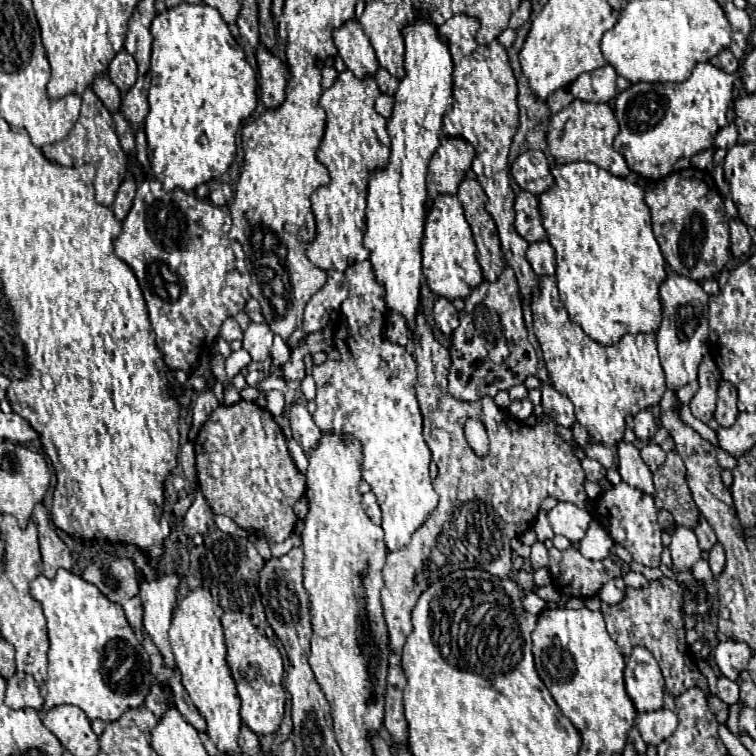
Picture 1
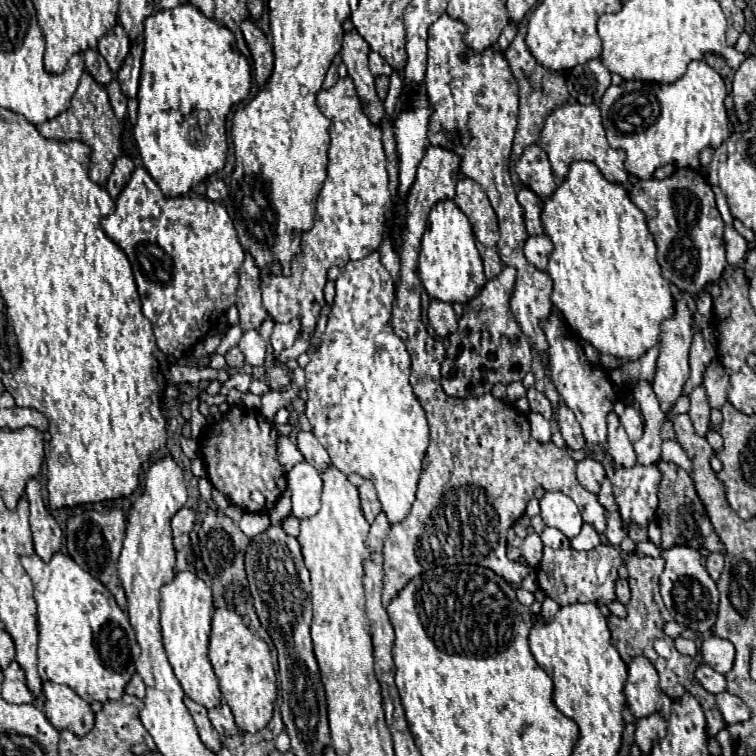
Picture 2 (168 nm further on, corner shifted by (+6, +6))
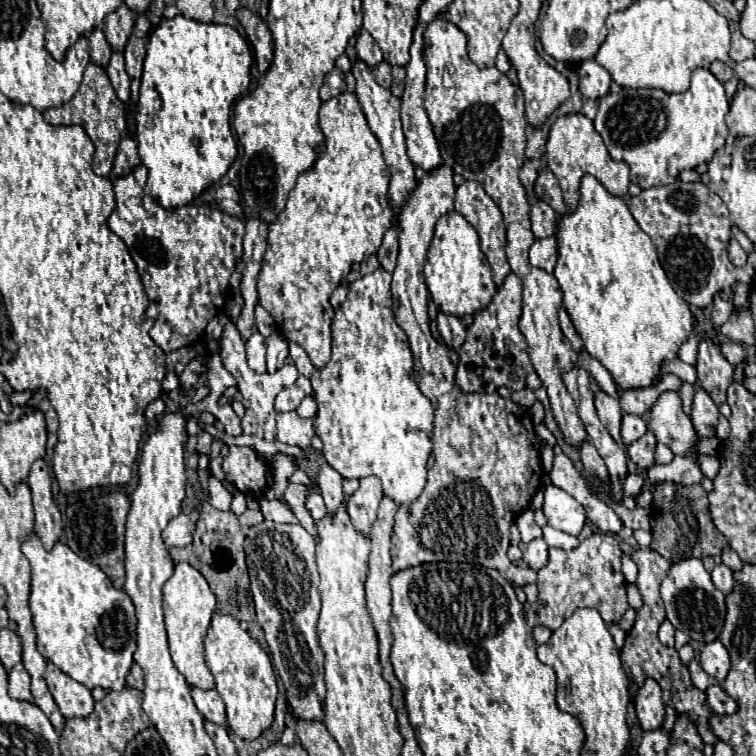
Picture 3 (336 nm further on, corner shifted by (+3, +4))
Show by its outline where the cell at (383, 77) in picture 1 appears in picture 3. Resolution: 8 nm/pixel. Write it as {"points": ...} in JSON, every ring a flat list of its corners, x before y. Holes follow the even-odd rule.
{"points":[[361,30,359,36,357,36,357,42,355,42,355,50,357,50,357,56,367,64,367,66,375,66,383,60,383,54,381,54,381,48,375,44,375,40,371,38,371,34,367,30]]}

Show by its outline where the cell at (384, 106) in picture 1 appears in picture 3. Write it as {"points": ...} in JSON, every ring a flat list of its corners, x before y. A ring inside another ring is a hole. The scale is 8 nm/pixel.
{"points":[[385,60,379,62,377,66,373,66,371,68,371,74,375,76,375,80,377,80,379,86,383,86,383,88,389,88,391,86,391,66]]}

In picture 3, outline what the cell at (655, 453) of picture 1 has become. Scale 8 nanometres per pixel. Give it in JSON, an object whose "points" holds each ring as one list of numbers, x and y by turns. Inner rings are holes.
{"points":[[647,430,645,436,641,436,639,440,635,440,635,442,627,448,629,458,637,464,639,470,649,470,649,468,655,464,653,452,655,452,655,434,653,434,651,430]]}

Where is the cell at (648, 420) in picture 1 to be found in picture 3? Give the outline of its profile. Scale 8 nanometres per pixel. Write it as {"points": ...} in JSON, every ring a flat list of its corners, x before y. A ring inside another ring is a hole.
{"points":[[631,414,623,416,623,422,621,422,621,440,623,440,625,446,629,446,631,442,639,440,645,434,645,430,647,430,647,426,645,426,641,416,631,416]]}

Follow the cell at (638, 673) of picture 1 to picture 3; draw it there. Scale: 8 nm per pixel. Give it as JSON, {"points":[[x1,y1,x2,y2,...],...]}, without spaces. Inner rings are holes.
{"points":[[647,678,643,688,637,692,635,710,643,730,655,730,663,724,665,704,661,700,661,688,653,678]]}

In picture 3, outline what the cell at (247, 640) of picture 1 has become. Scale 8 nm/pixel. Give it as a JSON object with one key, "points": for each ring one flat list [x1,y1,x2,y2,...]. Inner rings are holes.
{"points":[[213,614,205,636,205,662,215,678,215,690,225,702,229,728,243,740,255,740,271,726,275,698,278,695,269,654,239,626,233,616]]}

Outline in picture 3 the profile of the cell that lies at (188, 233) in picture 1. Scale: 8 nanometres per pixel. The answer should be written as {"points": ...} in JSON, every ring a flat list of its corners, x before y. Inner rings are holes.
{"points":[[137,166,127,176,111,178,117,206,109,216,109,228,127,244,137,264,151,302,147,316,155,320,149,334,169,354,201,340,207,322,223,308,229,292,229,276,243,254,241,240,245,224,207,206,187,204,165,210,145,194,145,180,145,166]]}

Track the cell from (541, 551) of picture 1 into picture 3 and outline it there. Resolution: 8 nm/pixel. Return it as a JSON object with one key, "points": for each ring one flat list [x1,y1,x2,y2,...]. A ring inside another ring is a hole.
{"points":[[535,538,533,542,527,544,527,550,523,552,523,562,533,568,533,570,539,570,547,564,547,544,543,538]]}

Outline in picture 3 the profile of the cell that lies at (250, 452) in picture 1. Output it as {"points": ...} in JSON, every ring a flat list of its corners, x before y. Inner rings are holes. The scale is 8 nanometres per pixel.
{"points":[[231,446,223,458,223,472,247,496,257,496,269,486,271,470,261,462,253,448]]}

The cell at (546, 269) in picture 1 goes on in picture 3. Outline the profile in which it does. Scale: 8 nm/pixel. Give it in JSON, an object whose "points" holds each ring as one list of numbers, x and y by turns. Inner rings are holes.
{"points":[[555,236,535,240,535,244,529,250,529,260,535,268,541,268,541,270,553,274,553,268,557,262,557,240,555,240]]}

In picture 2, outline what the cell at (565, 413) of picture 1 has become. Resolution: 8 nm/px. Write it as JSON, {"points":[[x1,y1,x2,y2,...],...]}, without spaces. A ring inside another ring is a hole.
{"points":[[558,404,558,416,556,418,558,418,560,432,562,432,562,438,566,440,566,444,572,450,582,450,586,446,586,442,584,442,584,436,582,436,582,428,576,422,572,410,566,404]]}

